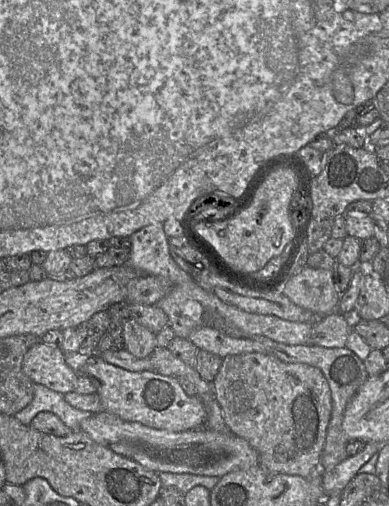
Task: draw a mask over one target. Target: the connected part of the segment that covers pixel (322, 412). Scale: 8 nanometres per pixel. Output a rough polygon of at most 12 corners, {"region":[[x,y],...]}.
{"region":[[269,353],[222,359],[230,432],[269,473],[320,471],[323,373]]}

